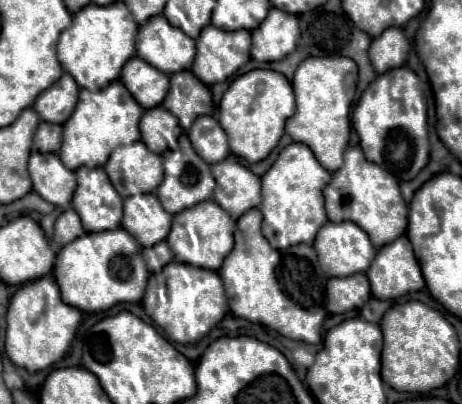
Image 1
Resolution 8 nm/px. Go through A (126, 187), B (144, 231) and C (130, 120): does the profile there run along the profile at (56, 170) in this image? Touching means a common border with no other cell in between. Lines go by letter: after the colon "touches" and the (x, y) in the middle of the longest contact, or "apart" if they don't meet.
A: apart
B: apart
C: touches (65, 165)

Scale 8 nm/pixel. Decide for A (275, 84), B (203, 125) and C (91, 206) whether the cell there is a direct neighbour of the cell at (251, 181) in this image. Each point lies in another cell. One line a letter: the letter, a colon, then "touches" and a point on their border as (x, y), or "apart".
A: touches (238, 158)
B: touches (220, 161)
C: apart

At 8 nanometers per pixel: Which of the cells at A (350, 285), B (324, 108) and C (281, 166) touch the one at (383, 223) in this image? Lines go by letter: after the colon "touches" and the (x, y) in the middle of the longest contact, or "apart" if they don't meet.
A: apart
B: touches (343, 158)
C: touches (323, 197)

